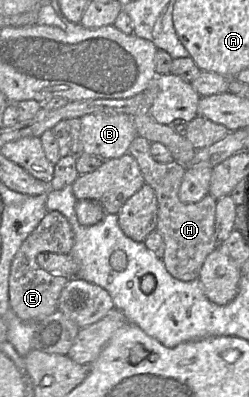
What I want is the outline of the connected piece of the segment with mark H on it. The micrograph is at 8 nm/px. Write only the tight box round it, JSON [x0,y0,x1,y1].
[128,136,220,282]

